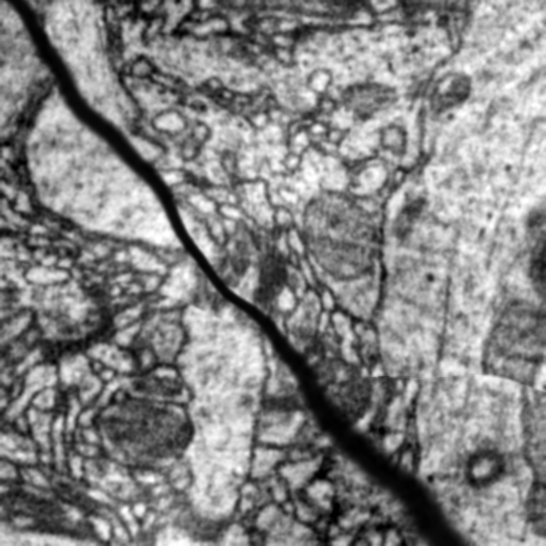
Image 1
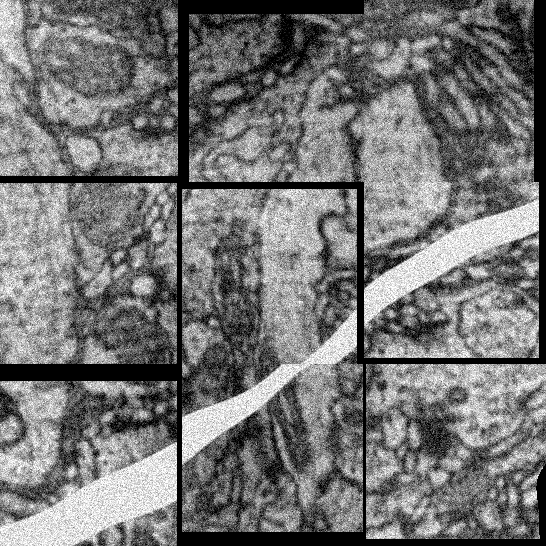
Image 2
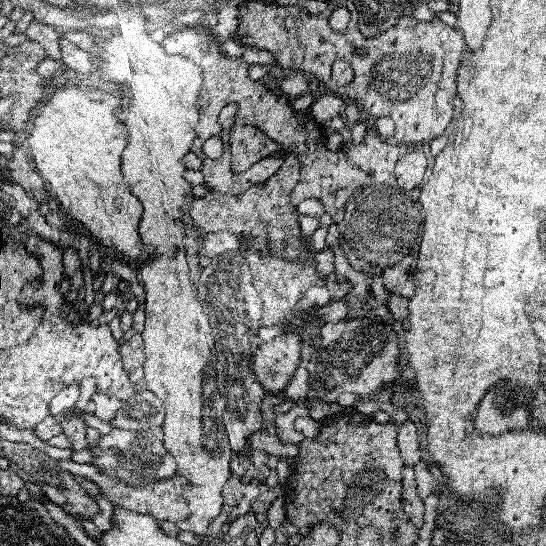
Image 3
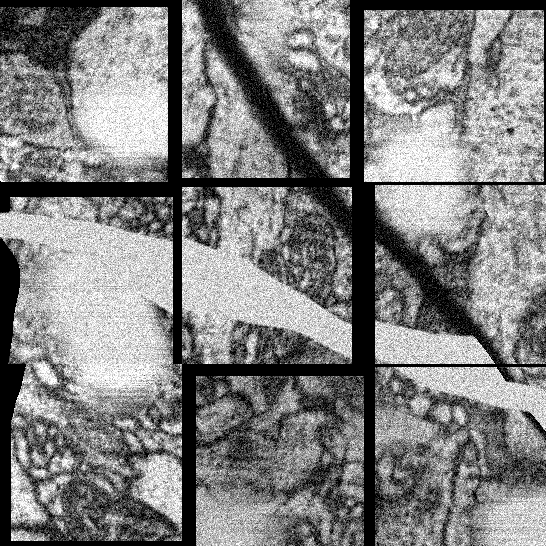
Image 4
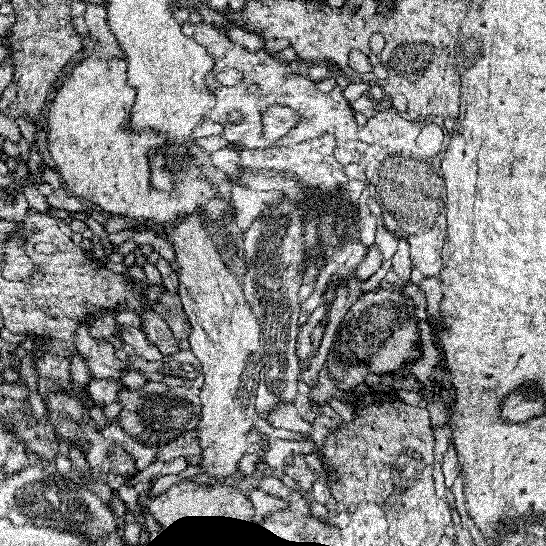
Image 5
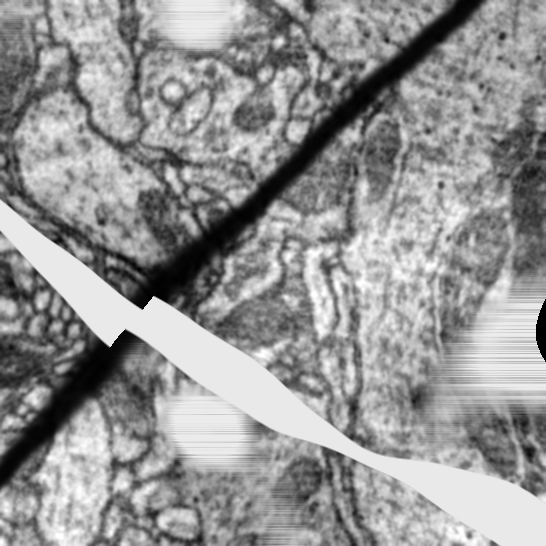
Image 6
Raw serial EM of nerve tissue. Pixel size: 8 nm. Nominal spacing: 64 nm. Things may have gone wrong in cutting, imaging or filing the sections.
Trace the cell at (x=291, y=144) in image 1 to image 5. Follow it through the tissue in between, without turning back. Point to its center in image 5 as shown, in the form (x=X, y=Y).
(x=365, y=105)

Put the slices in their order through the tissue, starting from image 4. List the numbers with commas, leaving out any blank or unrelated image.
4, 2, 3, 5, 1, 6

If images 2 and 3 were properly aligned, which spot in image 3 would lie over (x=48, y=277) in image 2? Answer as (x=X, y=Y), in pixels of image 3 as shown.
(x=446, y=284)

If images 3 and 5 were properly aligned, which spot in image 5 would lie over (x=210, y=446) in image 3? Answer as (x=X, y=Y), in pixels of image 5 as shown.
(x=240, y=399)

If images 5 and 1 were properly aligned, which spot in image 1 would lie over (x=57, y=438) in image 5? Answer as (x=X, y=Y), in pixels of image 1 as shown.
(x=46, y=454)

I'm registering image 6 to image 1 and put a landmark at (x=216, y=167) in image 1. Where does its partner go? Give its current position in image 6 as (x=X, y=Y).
(x=201, y=144)

